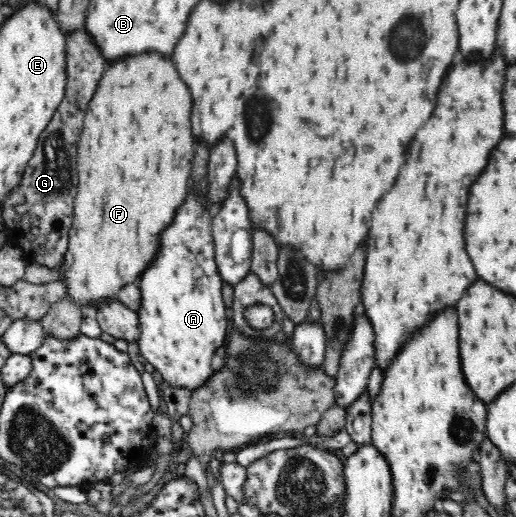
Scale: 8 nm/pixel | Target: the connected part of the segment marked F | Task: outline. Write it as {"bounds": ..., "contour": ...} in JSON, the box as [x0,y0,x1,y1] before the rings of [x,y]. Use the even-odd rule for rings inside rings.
{"bounds":[24,51,195,313],"contour":[[[149,51],[149,53],[141,53],[141,55],[127,55],[123,59],[117,59],[115,63],[109,65],[111,71],[105,69],[103,79],[99,81],[99,89],[95,91],[91,101],[88,103],[87,113],[84,117],[83,131],[80,133],[78,143],[77,165],[78,169],[78,191],[74,199],[73,221],[68,239],[68,251],[64,256],[64,265],[57,272],[55,269],[34,267],[30,263],[25,267],[24,280],[29,284],[45,284],[51,281],[66,281],[67,297],[75,301],[80,309],[90,310],[92,313],[99,311],[101,305],[116,300],[118,291],[129,283],[138,284],[139,279],[143,277],[143,271],[151,267],[157,249],[159,249],[159,238],[161,233],[171,225],[176,214],[176,209],[183,203],[191,182],[191,172],[194,160],[195,137],[191,133],[191,93],[189,87],[181,81],[173,61],[157,51]]]}

